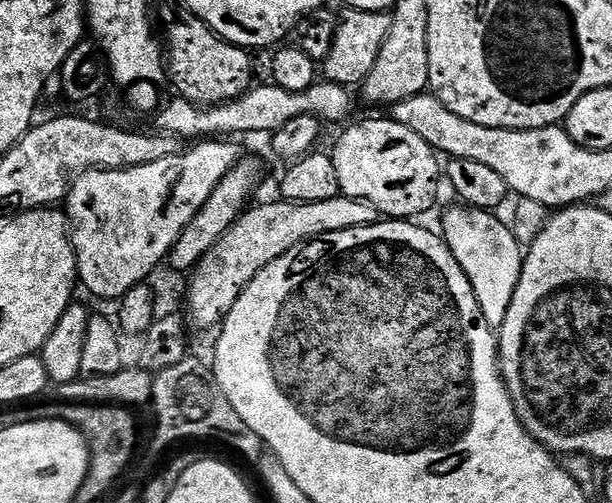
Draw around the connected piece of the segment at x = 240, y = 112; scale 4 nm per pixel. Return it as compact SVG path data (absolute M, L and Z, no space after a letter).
M272 82L266 84L266 88L250 87L244 96L213 108L213 120L217 120L217 124L225 124L225 134L265 131L268 133L270 130L279 129L287 122L291 122L291 118L299 118L303 114L316 116L326 125L350 119L348 116L353 108L353 96L349 93L352 91L344 84L314 82L305 92L288 92Z

